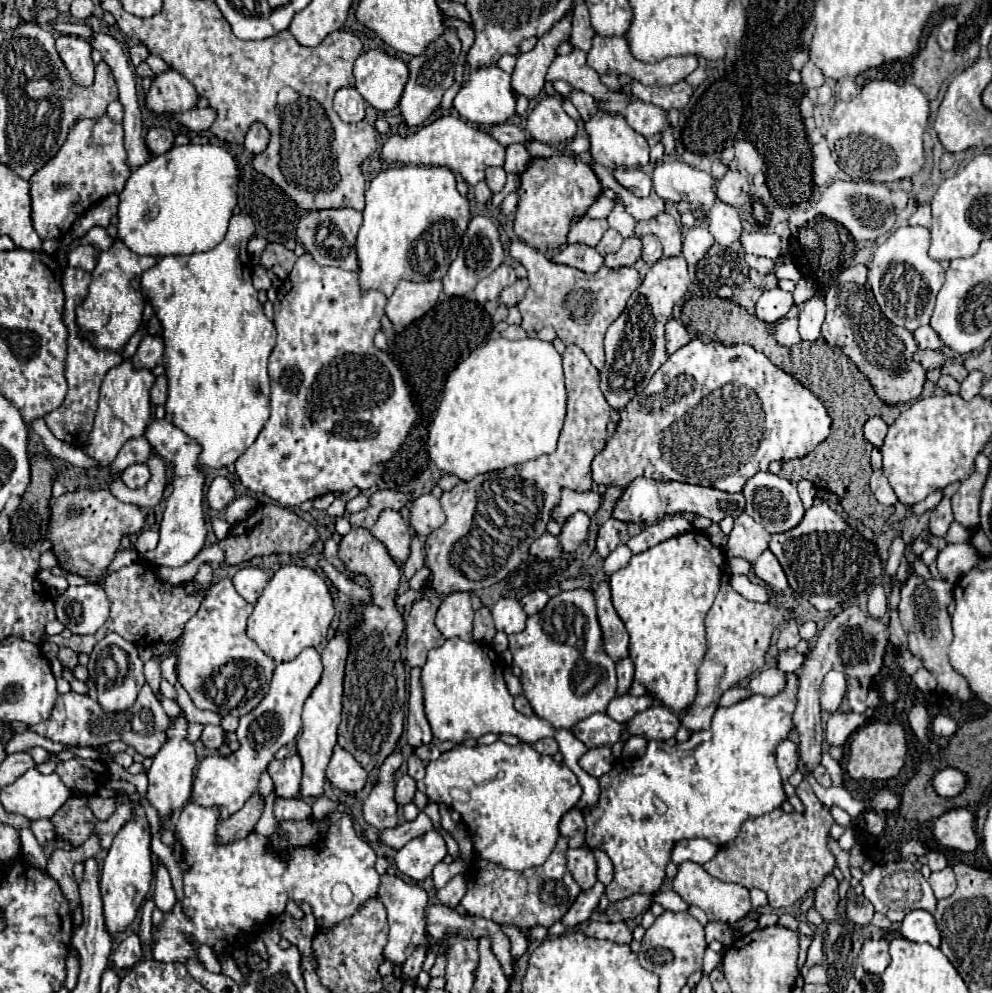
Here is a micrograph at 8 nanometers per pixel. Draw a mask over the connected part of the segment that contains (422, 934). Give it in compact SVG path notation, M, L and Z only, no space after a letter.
M384 875L382 883L380 883L378 899L384 903L384 907L388 911L388 923L390 923L390 935L388 935L388 945L384 947L384 955L386 955L386 959L394 961L396 965L402 965L412 955L414 947L418 947L418 943L422 943L422 939L426 939L424 907L426 907L428 895L424 889L420 889L414 883L406 883L398 877Z

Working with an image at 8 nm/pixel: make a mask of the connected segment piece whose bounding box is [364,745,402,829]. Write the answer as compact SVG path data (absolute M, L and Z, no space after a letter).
M396 749L386 757L380 767L378 783L364 801L364 819L376 829L388 829L398 825L398 803L394 803L394 775L402 765L402 749Z

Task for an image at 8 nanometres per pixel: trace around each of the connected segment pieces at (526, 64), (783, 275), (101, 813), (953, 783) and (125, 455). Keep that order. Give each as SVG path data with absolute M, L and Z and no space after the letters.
M562 19L554 25L554 29L538 39L538 45L532 51L518 57L512 73L512 89L516 95L522 95L526 99L538 97L546 81L546 71L556 57L556 47L568 39L570 31L570 19Z
M783 265L778 269L778 272L776 272L776 277L778 280L788 279L793 280L795 282L798 282L802 278L796 266L787 265Z
M94 795L87 800L87 805L93 811L96 818L102 821L108 819L116 810L114 797L104 799L98 795Z
M942 769L932 779L936 793L942 797L956 797L964 789L964 781L966 777L958 769Z
M146 437L130 439L130 441L122 447L122 451L120 451L120 455L116 457L116 461L112 463L112 467L118 469L118 471L124 471L126 467L130 467L130 465L134 465L134 463L146 463L148 457L150 457L150 453L152 453L152 447L148 445Z

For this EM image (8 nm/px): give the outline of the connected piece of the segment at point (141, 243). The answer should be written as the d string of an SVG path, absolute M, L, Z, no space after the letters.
M174 145L170 151L156 155L150 163L138 167L120 193L118 239L138 255L166 257L192 255L214 249L228 231L228 221L238 199L238 169L232 155L218 145Z

